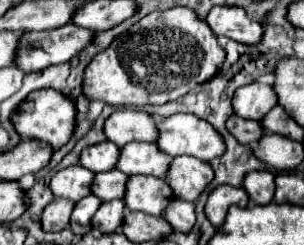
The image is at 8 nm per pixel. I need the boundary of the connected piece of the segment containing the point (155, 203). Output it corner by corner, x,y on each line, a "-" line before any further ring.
132,176
126,182
124,204
128,210
142,210
150,216
162,216
170,200
172,190
164,178
156,180
152,176

